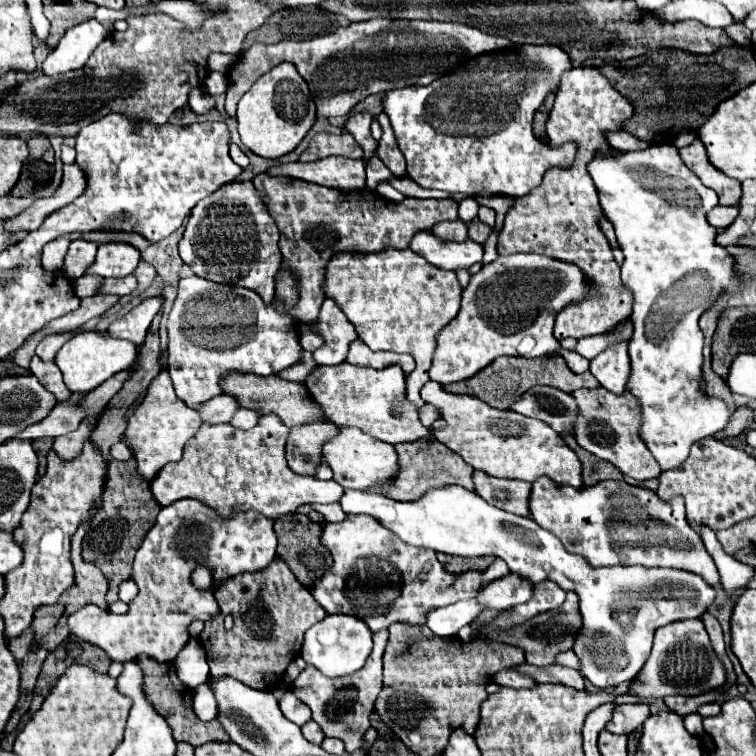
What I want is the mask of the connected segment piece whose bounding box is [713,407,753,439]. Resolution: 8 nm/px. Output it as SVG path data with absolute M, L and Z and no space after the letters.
M741 407L741 409L737 409L737 411L731 415L729 425L727 425L723 431L715 433L713 437L715 437L715 439L737 437L737 435L743 433L745 429L749 429L751 425L753 425L753 409L749 409L749 407Z

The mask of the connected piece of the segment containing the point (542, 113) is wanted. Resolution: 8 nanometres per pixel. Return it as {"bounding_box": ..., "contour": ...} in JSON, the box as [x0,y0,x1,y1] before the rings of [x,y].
{"bounding_box":[533,107,549,141],"contour":[[[541,107],[537,113],[535,113],[535,119],[533,119],[533,131],[537,135],[537,139],[541,141],[547,141],[547,135],[545,135],[545,121],[549,117],[549,111],[545,107]]]}

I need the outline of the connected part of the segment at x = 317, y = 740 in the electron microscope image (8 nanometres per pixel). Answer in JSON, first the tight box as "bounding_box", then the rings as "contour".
{"bounding_box":[303,721,325,745],"contour":[[[309,721],[307,725],[303,725],[303,735],[305,735],[305,739],[307,741],[311,741],[311,743],[315,743],[315,745],[321,745],[323,743],[323,739],[325,739],[325,735],[323,735],[323,731],[319,729],[319,725],[315,725],[315,721]]]}

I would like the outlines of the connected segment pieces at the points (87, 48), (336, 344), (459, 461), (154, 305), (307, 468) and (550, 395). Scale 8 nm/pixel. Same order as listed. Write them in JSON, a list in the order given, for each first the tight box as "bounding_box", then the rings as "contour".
[{"bounding_box":[43,19,109,75],"contour":[[[95,19],[69,27],[61,37],[59,45],[45,57],[43,73],[55,75],[71,69],[81,69],[95,47],[109,35],[109,31]]]},{"bounding_box":[313,297,357,365],"contour":[[[327,297],[321,305],[319,333],[325,337],[325,345],[313,353],[313,359],[317,365],[337,365],[345,361],[349,343],[357,339],[353,323],[347,319],[347,315],[341,311],[341,307]]]},{"bounding_box":[371,433,473,501],"contour":[[[429,433],[427,437],[413,441],[413,443],[399,443],[399,445],[395,445],[395,451],[399,455],[399,473],[395,475],[395,481],[391,481],[391,485],[387,485],[387,487],[373,485],[371,491],[387,495],[395,501],[419,499],[427,489],[431,489],[435,485],[445,485],[445,483],[457,483],[457,485],[463,485],[473,491],[473,481],[471,481],[473,467],[467,465],[463,461],[463,457],[459,457],[457,453],[447,449],[443,443],[435,441],[433,433]]]},{"bounding_box":[107,295,163,345],"contour":[[[161,295],[143,299],[125,317],[113,321],[107,327],[107,333],[111,337],[115,337],[115,339],[127,339],[127,341],[131,341],[135,345],[143,345],[147,329],[149,329],[153,317],[157,315],[157,311],[161,309],[161,305],[163,305],[163,297]]]},{"bounding_box":[287,419,335,475],"contour":[[[327,419],[311,421],[289,429],[287,437],[287,463],[299,475],[313,475],[315,467],[323,463],[319,457],[323,441],[335,435],[335,425]]]},{"bounding_box":[511,387,577,433],"contour":[[[531,387],[511,405],[511,409],[525,417],[545,421],[557,433],[571,431],[577,417],[575,399],[555,387]]]}]

